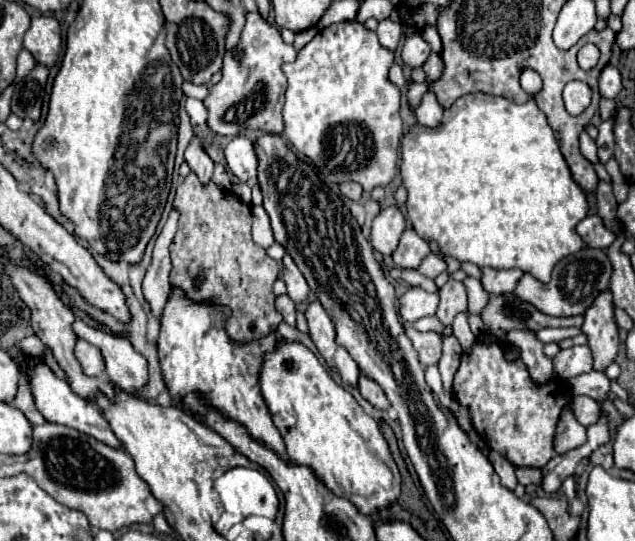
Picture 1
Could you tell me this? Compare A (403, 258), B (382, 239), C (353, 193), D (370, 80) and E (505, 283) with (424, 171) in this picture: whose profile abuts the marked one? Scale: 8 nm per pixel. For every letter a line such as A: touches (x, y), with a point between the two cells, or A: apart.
A: touches (418, 234)
B: touches (405, 215)
C: apart
D: touches (398, 155)
E: touches (503, 268)

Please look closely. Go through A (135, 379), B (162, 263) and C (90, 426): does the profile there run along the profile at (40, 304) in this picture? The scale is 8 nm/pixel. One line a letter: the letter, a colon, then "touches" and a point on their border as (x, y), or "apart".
A: touches (73, 329)
B: apart
C: touches (78, 394)

